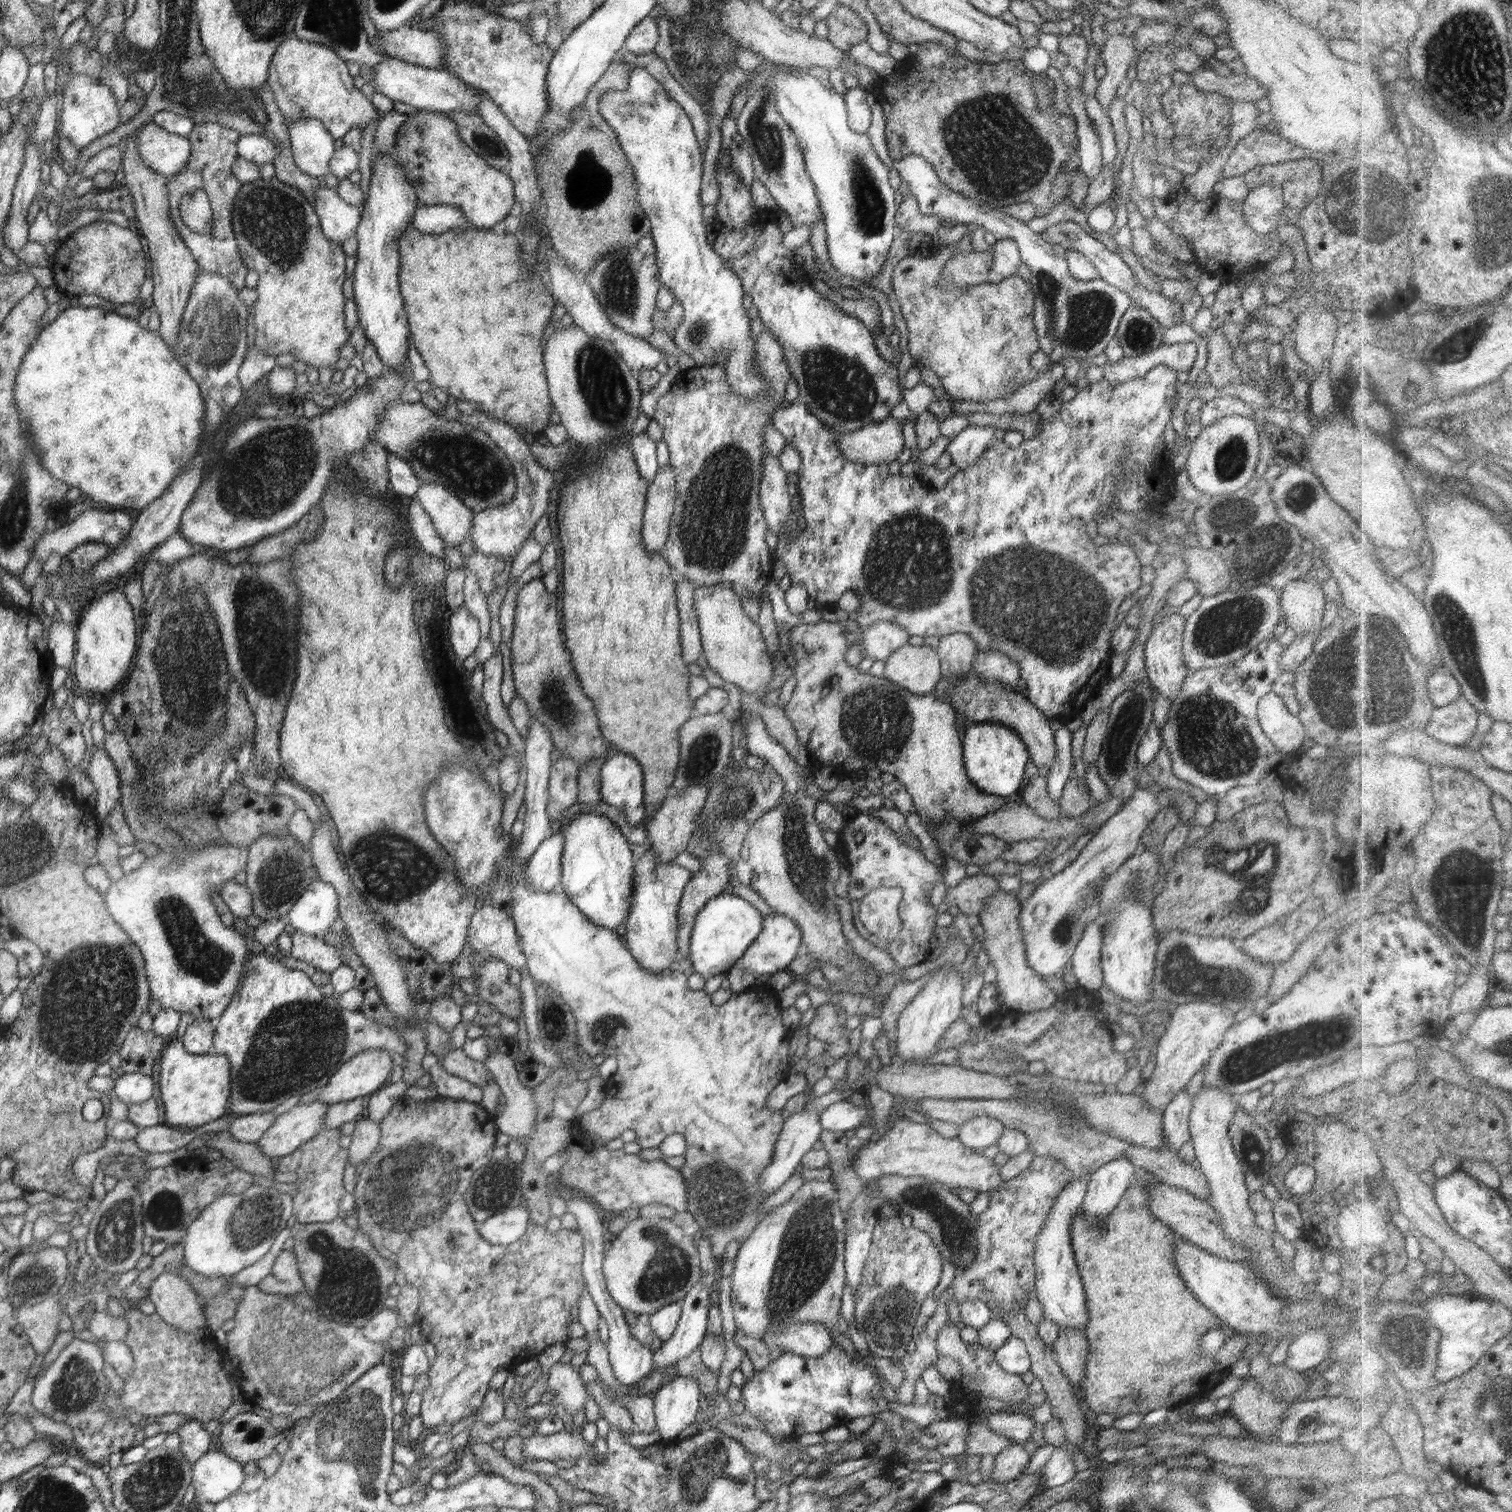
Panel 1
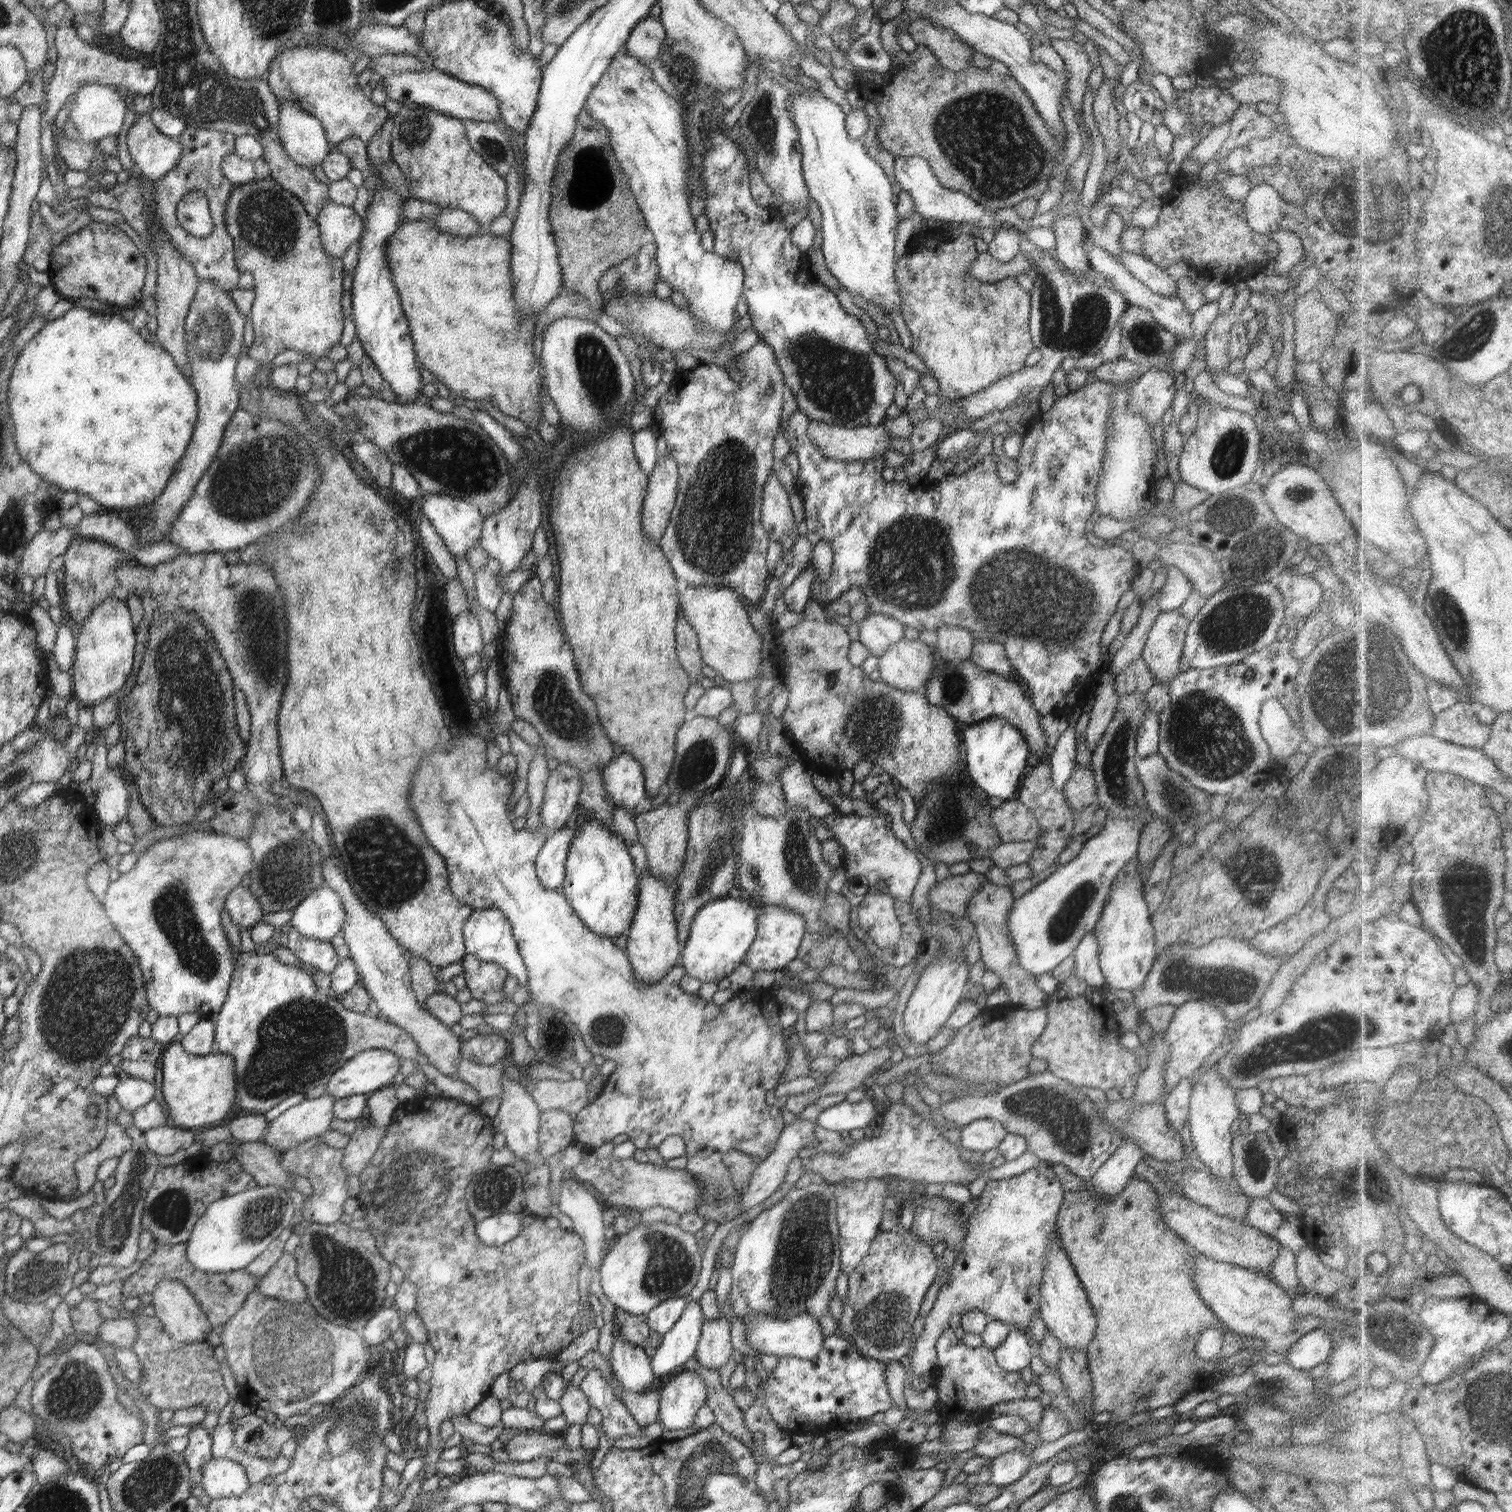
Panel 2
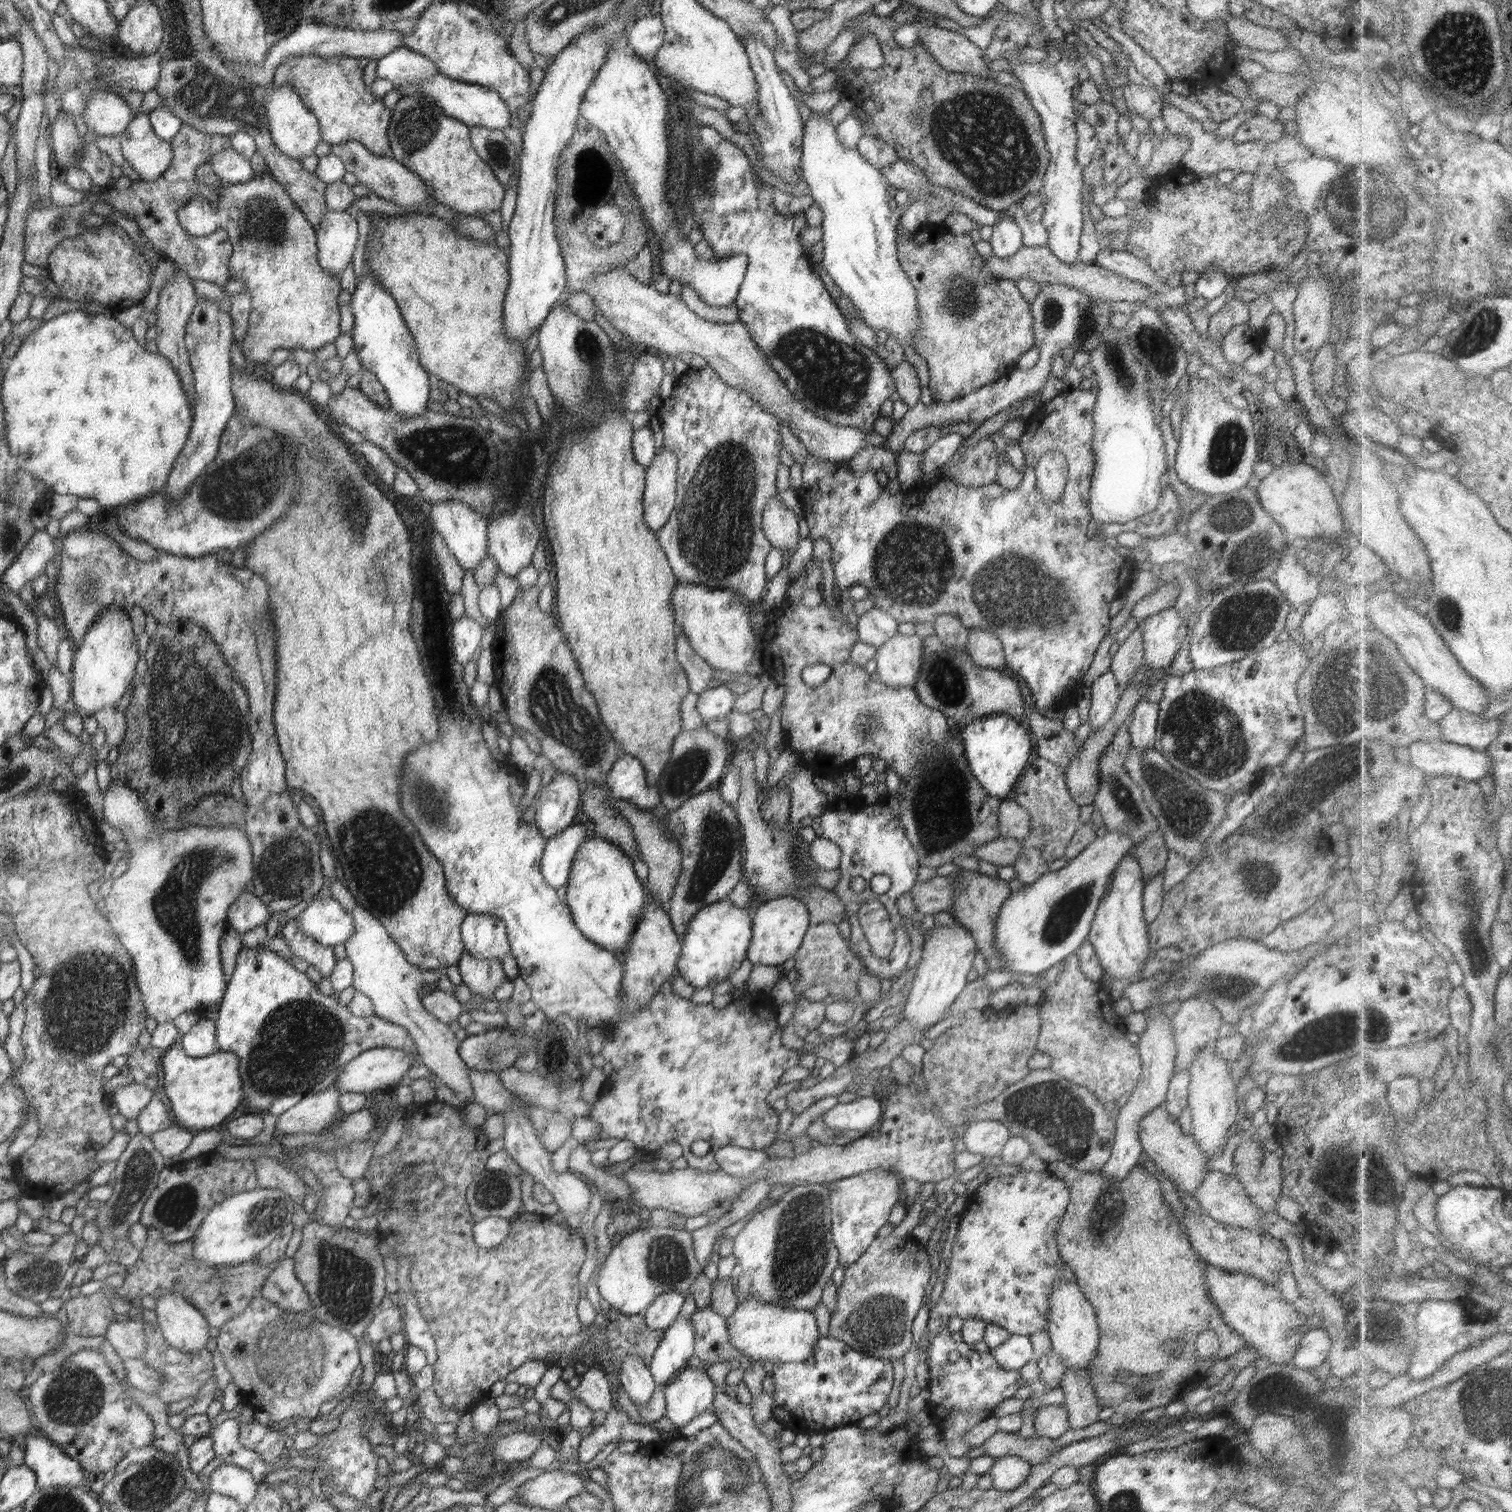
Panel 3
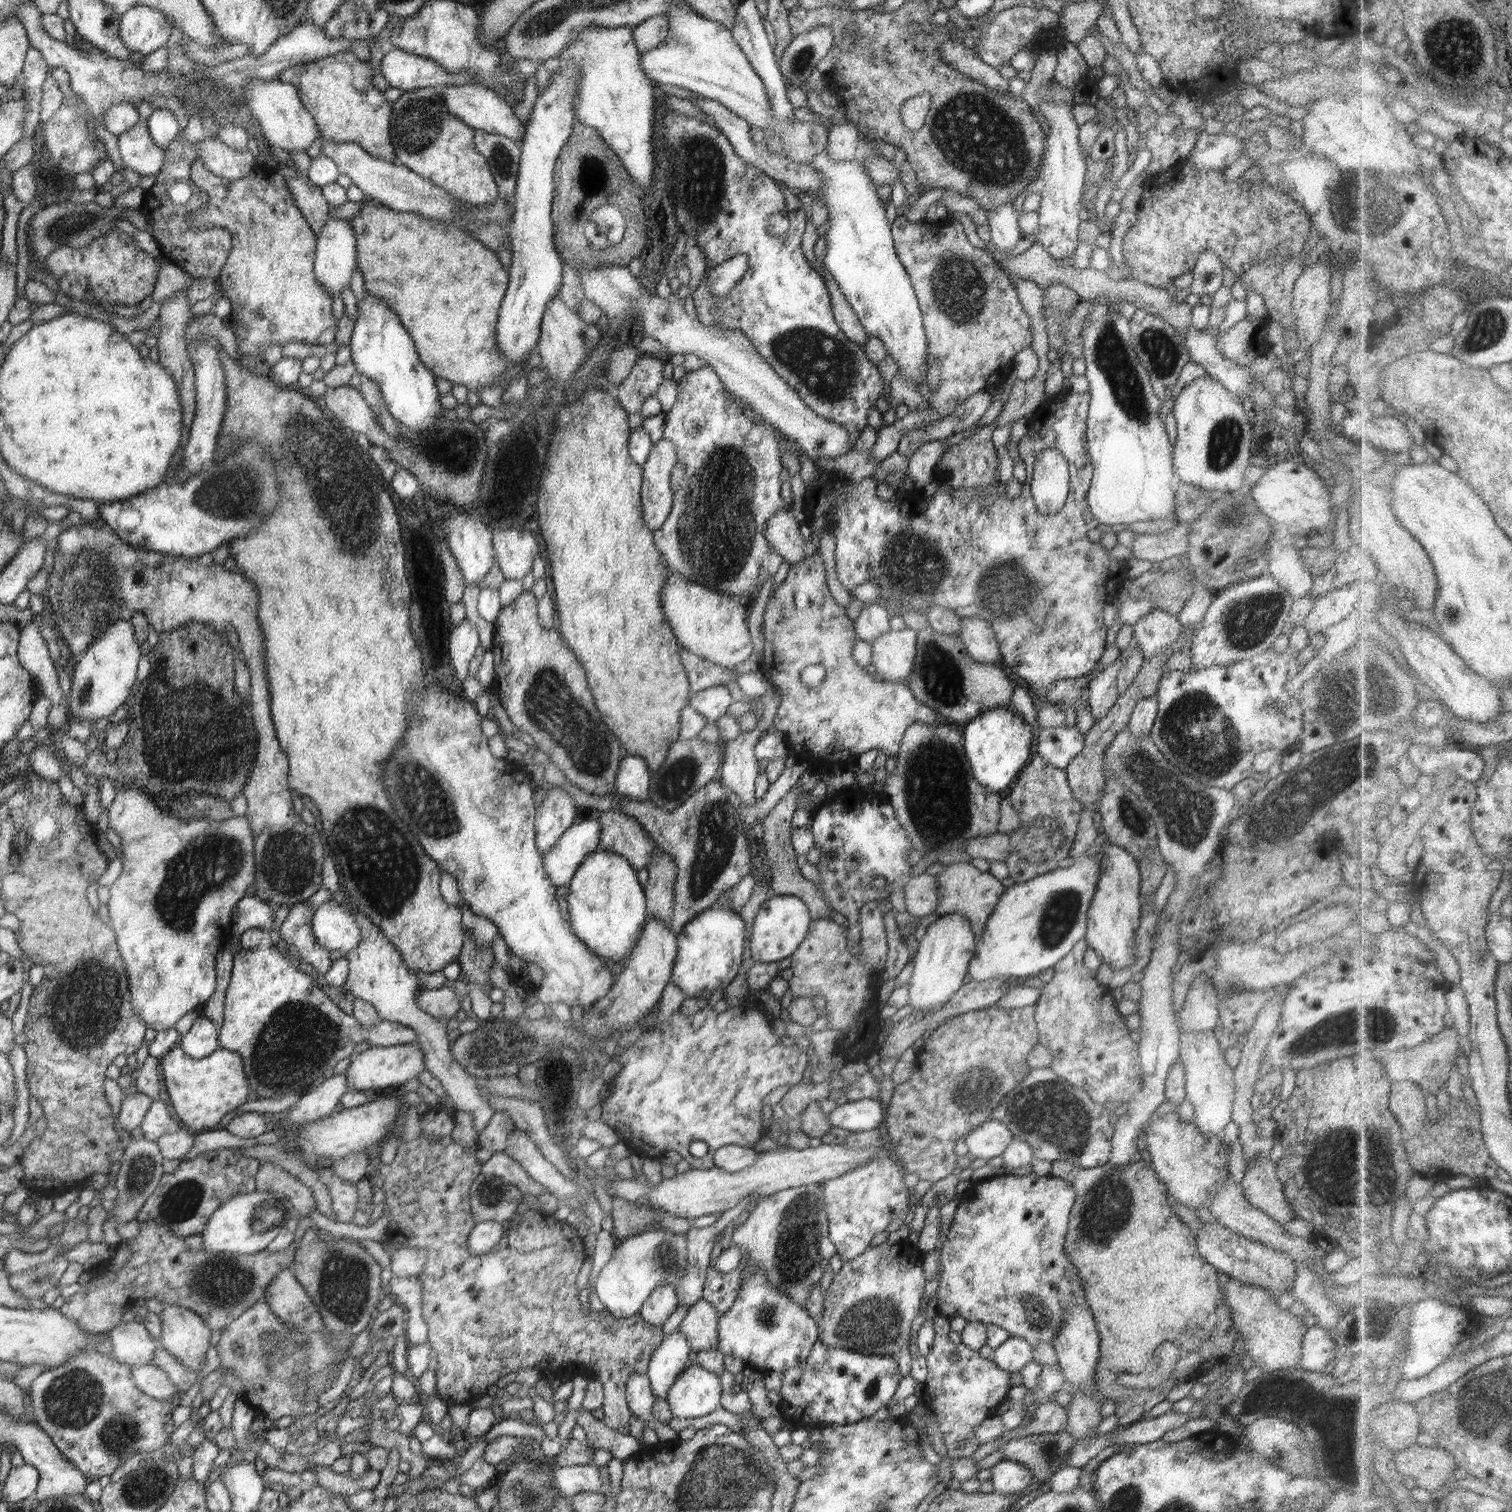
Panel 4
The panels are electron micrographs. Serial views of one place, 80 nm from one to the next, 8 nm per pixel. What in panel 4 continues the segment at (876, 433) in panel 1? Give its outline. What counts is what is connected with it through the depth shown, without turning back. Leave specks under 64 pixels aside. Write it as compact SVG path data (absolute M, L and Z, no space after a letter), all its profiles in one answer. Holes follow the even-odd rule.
M627 267L580 268L578 275L587 299L598 305L610 320L634 316L642 321L644 335L659 340L670 354L698 355L722 379L726 390L743 400L786 439L796 441L808 457L834 458L854 448L854 444L849 443L848 431L808 409L801 396L759 355L750 339L737 328L704 326L686 313L685 299L673 293L666 298L650 295Z

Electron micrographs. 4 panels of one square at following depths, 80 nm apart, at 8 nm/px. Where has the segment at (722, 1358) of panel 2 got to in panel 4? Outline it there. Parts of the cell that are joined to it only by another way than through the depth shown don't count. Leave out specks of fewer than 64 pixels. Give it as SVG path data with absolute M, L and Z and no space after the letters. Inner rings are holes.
M698 1299L696 1304L689 1306L679 1324L679 1331L697 1354L710 1348L719 1350L717 1333L719 1316L717 1308L707 1300Z

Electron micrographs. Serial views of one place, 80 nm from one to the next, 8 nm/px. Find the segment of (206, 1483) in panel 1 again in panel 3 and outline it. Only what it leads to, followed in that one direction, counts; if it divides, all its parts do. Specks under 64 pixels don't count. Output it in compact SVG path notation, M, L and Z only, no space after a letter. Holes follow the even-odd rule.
M221 1463L209 1478L211 1492L229 1496L241 1505L250 1504L260 1487L252 1472L233 1464Z

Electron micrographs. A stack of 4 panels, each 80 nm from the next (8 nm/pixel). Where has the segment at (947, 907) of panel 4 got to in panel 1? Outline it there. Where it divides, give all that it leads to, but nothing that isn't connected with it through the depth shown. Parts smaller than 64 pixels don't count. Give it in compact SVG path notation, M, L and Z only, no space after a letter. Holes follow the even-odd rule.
M996 892L994 896L985 899L978 915L984 928L984 952L997 970L997 994L1002 1000L1002 1009L1025 1013L1050 1008L1059 996L1048 987L1044 977L1036 974L1027 965L1026 949L1019 929L1021 904L1022 902L1008 892Z

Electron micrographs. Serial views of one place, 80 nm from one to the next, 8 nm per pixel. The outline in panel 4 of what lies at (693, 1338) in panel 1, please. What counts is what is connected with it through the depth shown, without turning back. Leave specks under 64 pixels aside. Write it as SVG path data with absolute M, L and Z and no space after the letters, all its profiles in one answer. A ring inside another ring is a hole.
M679 1327L664 1337L647 1368L650 1387L657 1398L667 1398L670 1387L684 1372L686 1364L690 1364L691 1346L679 1331Z

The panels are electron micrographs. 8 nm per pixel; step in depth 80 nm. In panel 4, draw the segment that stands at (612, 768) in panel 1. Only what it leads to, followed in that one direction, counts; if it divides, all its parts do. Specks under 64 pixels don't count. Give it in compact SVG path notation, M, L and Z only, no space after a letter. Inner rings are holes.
M625 754L615 778L616 790L632 800L649 800L650 768L642 758Z

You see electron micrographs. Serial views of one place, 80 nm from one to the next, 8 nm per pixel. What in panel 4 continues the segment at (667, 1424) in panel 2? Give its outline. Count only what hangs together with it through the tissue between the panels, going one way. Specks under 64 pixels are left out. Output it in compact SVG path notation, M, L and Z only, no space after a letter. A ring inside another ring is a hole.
M692 1364L670 1387L666 1399L674 1418L700 1418L721 1406L720 1398L720 1378L700 1364Z

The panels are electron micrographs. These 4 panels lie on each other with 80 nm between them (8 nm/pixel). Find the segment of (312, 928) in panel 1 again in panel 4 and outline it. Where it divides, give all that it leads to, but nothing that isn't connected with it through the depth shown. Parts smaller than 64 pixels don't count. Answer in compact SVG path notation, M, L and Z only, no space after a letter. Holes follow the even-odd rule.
M334 900L315 909L311 925L318 942L330 951L338 950L342 957L354 950L363 937L354 914L345 904L338 904Z

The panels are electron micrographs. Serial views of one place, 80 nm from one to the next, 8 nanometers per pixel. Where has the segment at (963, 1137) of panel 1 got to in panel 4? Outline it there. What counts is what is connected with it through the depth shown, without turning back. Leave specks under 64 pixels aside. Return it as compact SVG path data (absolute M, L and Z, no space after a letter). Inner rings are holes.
M986 1120L965 1136L966 1148L972 1157L986 1160L998 1157L1006 1151L1014 1137L1009 1126L996 1120Z

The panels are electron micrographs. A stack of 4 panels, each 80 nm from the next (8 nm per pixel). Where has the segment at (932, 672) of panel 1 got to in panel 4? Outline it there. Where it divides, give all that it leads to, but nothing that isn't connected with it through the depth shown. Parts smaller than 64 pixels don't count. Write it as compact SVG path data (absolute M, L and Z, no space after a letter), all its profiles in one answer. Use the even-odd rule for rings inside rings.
M890 630L872 644L872 661L876 677L888 682L907 682L914 668L918 634L914 630Z

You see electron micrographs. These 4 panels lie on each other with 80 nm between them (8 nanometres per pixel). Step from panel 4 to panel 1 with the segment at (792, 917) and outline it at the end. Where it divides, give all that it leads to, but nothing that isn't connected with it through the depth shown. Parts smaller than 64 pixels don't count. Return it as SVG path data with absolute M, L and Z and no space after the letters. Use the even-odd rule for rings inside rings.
M771 913L763 916L762 930L756 940L746 949L740 957L740 964L746 970L747 978L754 979L763 974L774 974L786 970L787 966L802 951L802 931L790 917L783 914Z

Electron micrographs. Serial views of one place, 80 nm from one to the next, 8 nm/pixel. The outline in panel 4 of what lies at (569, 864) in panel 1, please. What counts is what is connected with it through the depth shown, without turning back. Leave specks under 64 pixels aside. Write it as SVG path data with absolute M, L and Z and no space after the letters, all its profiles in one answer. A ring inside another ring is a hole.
M599 848L580 864L567 887L568 895L565 898L570 912L569 923L574 934L603 960L627 960L647 921L646 895L644 887L638 881L637 871L624 857Z

